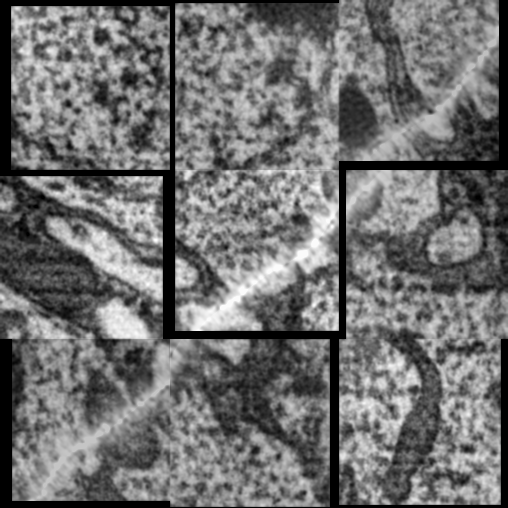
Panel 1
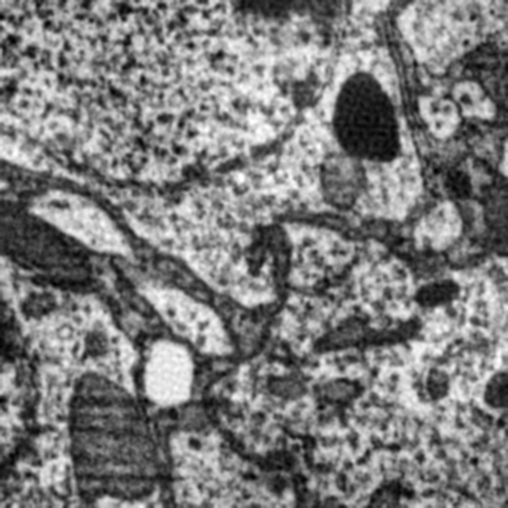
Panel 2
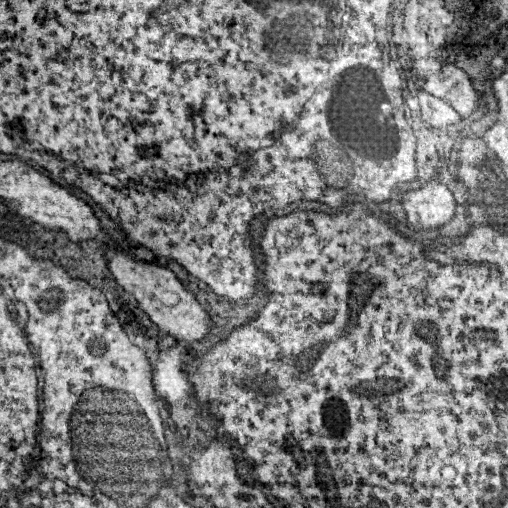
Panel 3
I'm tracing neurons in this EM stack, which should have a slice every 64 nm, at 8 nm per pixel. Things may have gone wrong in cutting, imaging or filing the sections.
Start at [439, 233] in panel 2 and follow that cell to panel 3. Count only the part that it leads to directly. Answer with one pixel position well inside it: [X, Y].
[433, 206]

